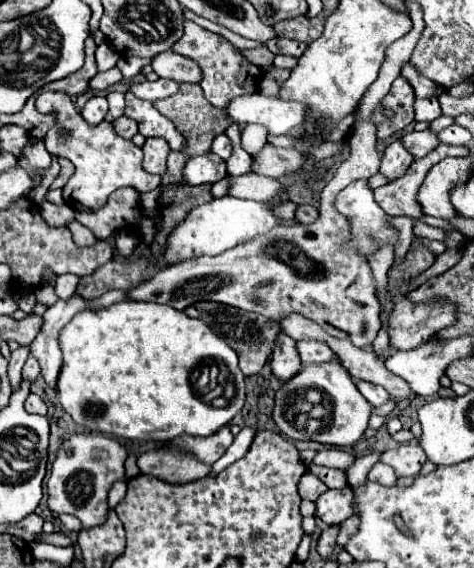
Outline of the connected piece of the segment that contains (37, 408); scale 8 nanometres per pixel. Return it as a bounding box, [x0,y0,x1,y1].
[24,393,46,415]

